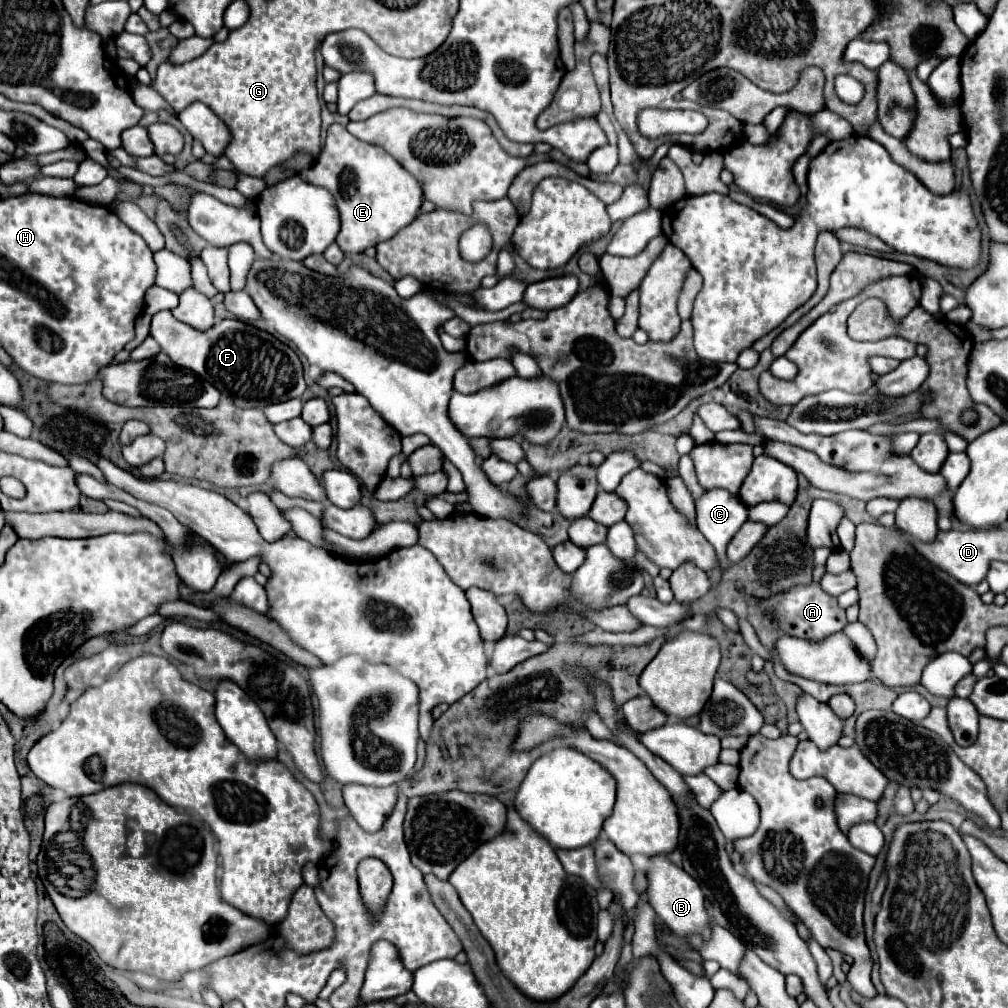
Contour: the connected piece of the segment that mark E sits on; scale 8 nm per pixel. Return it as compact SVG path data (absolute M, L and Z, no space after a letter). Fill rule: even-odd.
M332 125L328 129L322 153L298 175L306 183L324 187L332 193L340 213L336 243L344 253L364 253L366 247L394 237L402 227L414 221L422 203L418 181L382 147L354 139L344 125Z

